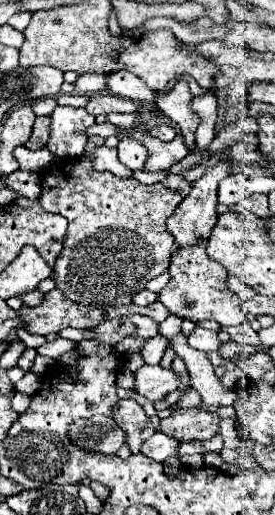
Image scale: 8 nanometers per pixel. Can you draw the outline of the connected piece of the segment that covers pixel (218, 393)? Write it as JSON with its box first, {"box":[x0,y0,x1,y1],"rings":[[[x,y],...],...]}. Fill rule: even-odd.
{"box":[171,332,237,406],"rings":[[[181,332],[173,338],[171,348],[175,350],[175,356],[179,356],[185,362],[185,368],[191,378],[191,388],[195,388],[201,394],[205,406],[233,406],[237,394],[231,390],[227,392],[227,388],[215,376],[211,360],[205,352],[187,346],[187,338]]]}

